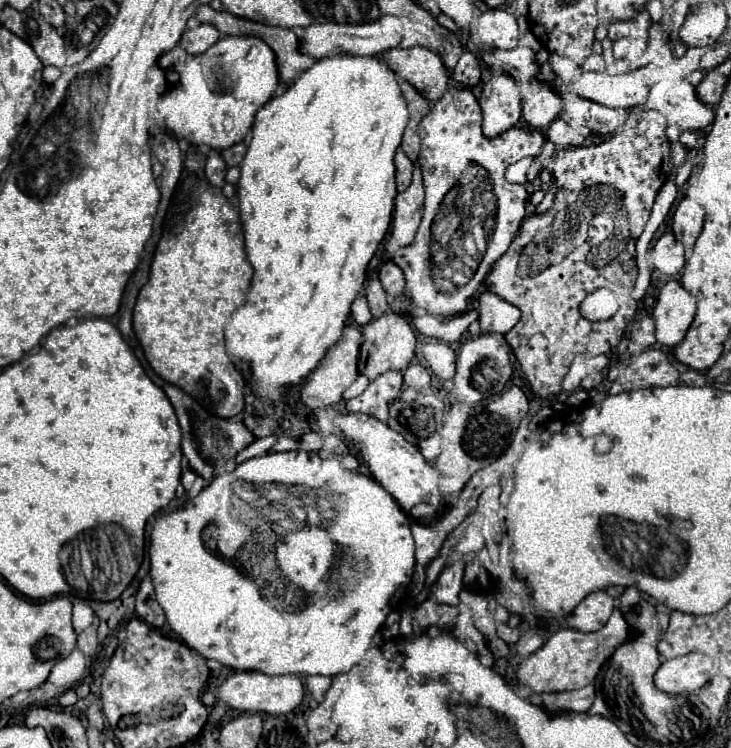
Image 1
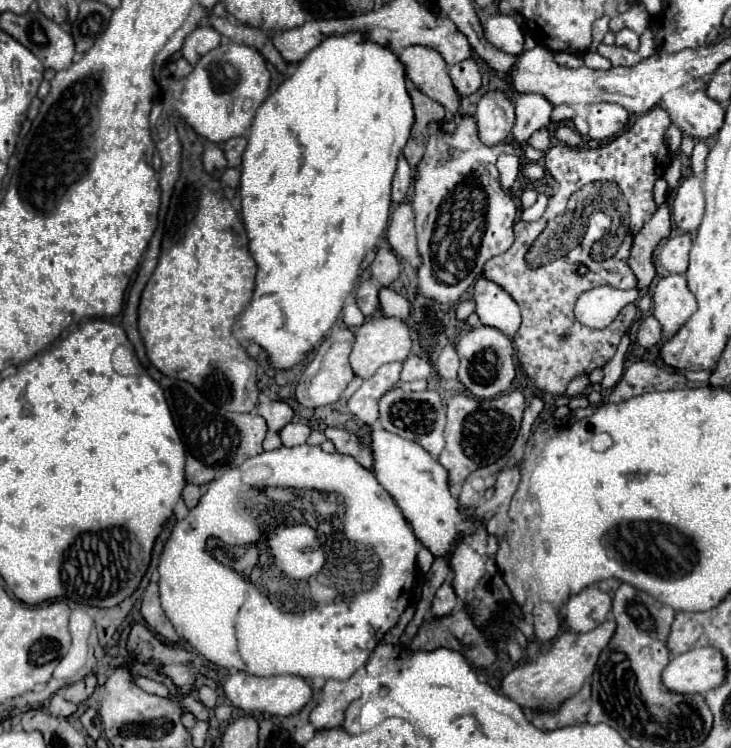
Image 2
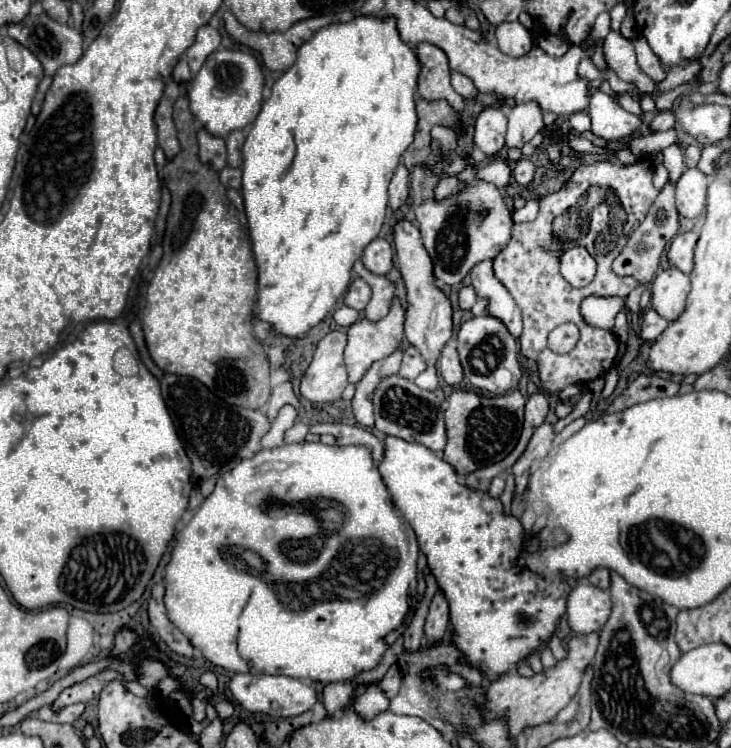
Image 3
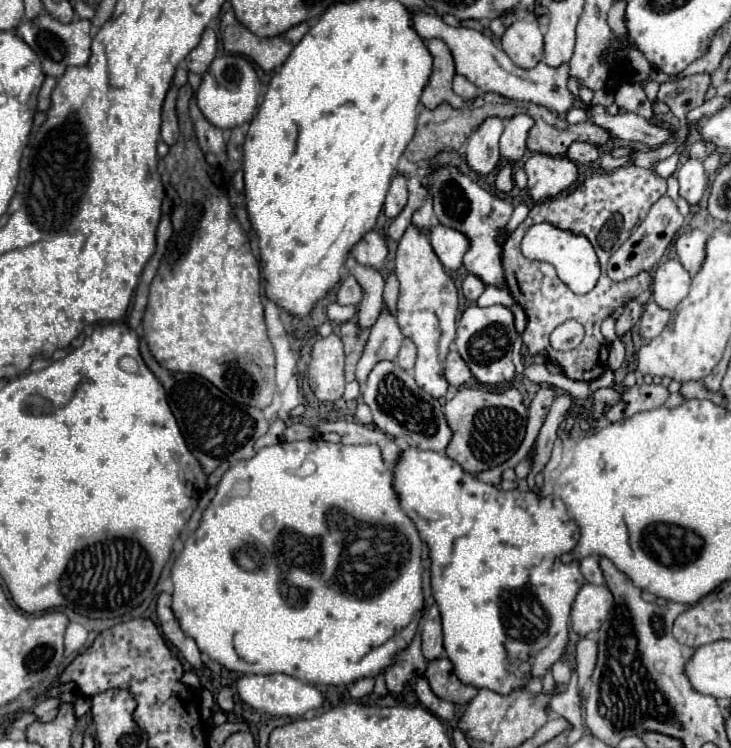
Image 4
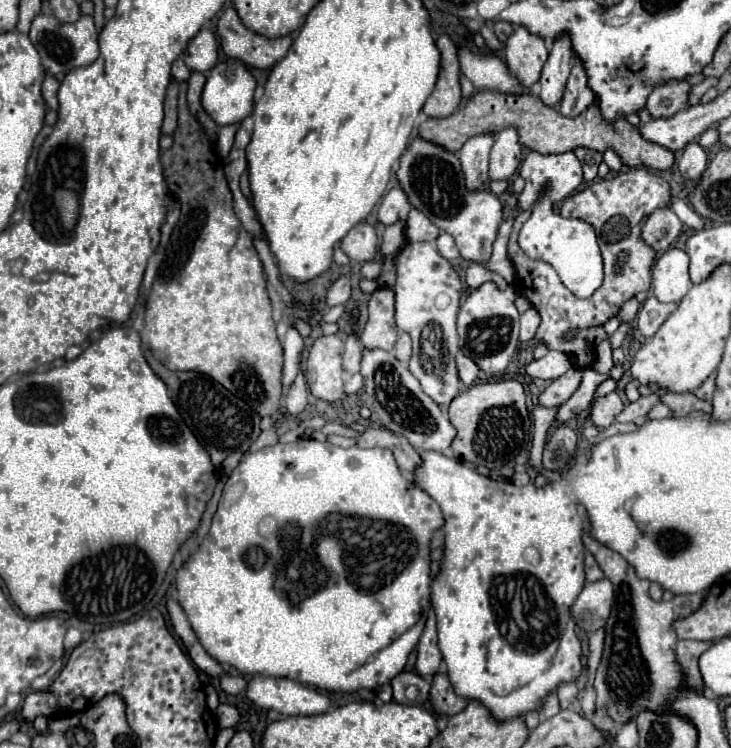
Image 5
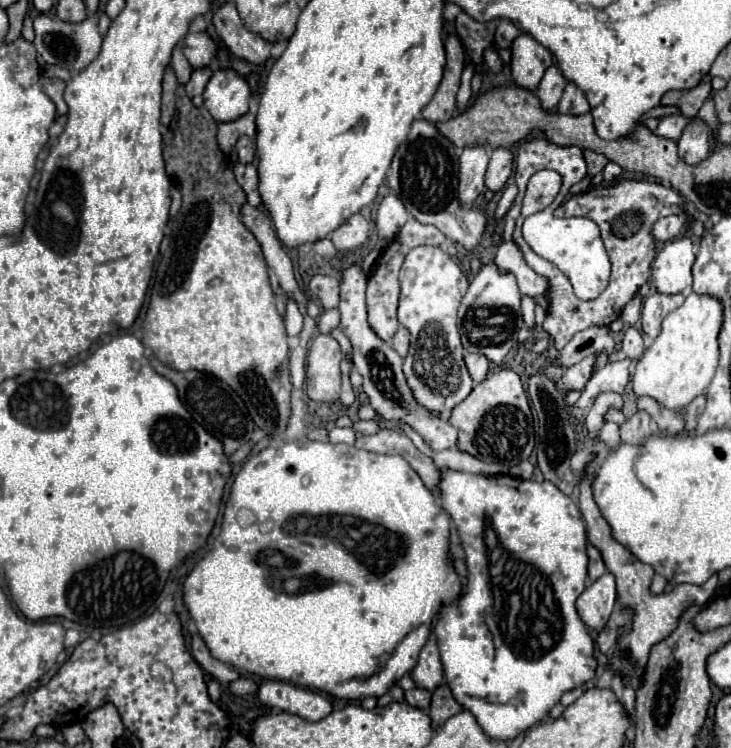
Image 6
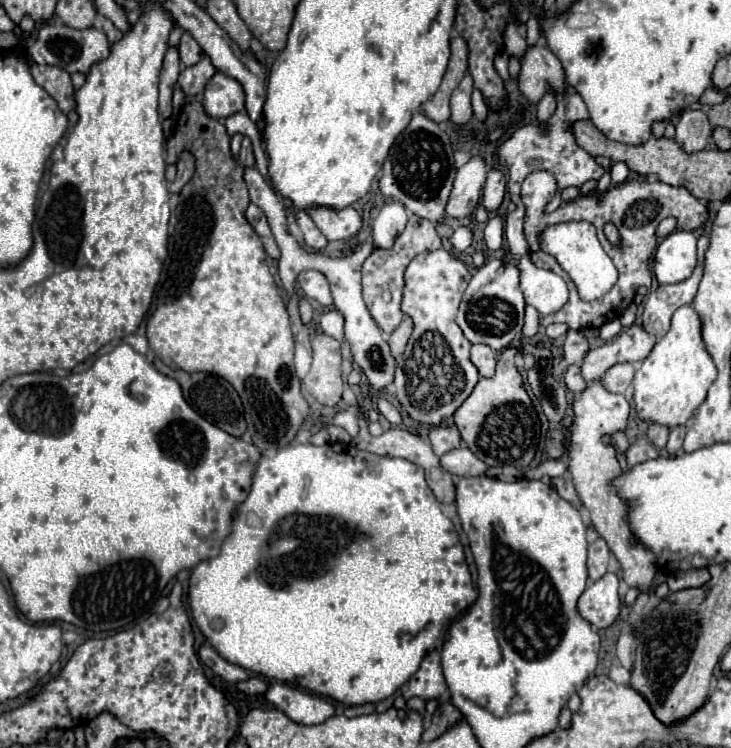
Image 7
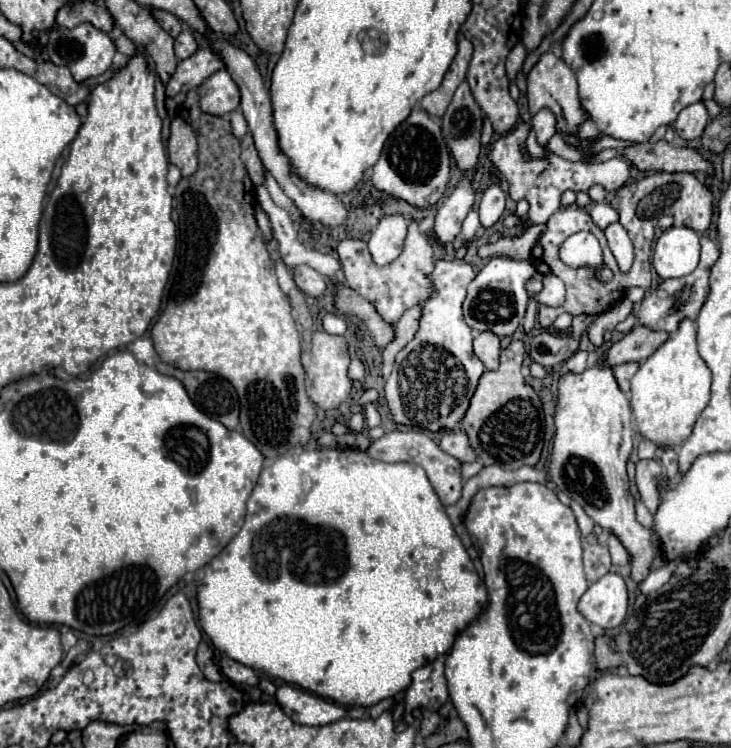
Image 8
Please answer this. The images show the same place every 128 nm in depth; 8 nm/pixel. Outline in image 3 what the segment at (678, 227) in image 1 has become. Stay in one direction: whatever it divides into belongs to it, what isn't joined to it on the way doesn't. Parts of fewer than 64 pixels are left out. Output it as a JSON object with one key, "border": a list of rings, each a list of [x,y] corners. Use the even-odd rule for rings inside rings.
{"border":[[[688,168],[676,182],[676,208],[684,218],[696,218],[706,206],[708,196],[708,176],[698,168]]]}

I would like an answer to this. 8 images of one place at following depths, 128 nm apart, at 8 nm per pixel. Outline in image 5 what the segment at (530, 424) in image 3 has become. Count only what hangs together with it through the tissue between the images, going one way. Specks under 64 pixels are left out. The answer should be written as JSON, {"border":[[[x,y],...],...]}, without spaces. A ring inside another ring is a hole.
{"border":[[[574,364],[566,374],[562,374],[556,380],[552,380],[552,384],[540,396],[540,406],[550,408],[550,406],[564,404],[578,390],[582,374],[584,374],[584,368],[580,368],[580,366]]]}

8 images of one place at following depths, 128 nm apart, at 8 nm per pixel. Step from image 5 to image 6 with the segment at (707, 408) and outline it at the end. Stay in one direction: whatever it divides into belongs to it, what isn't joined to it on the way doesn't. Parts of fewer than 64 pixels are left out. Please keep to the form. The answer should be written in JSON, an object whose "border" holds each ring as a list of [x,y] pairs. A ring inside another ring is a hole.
{"border":[[[638,398],[638,408],[650,414],[650,418],[652,418],[654,424],[658,426],[658,432],[660,432],[660,434],[674,436],[674,434],[682,432],[682,428],[684,428],[682,412],[664,410],[664,408],[656,406],[656,402],[652,402],[652,398]]]}

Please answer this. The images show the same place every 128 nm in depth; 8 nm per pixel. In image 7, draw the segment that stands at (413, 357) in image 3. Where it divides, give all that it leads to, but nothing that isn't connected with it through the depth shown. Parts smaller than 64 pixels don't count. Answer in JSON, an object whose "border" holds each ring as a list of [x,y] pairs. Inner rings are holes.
{"border":[[[404,316],[404,320],[400,322],[400,326],[390,334],[388,344],[390,344],[390,350],[392,350],[392,356],[394,356],[394,358],[398,358],[398,356],[404,352],[406,342],[408,342],[408,338],[410,338],[410,334],[412,334],[412,328],[414,328],[412,318],[410,318],[410,316]]]}

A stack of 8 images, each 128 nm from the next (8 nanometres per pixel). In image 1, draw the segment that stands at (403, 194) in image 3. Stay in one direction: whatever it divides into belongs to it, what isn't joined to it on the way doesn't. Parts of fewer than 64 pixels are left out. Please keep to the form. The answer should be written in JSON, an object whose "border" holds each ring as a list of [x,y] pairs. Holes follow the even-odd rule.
{"border":[[[398,150],[398,154],[396,154],[396,184],[398,184],[398,192],[404,192],[410,186],[412,172],[414,172],[412,162],[408,160],[408,156],[402,150]]]}

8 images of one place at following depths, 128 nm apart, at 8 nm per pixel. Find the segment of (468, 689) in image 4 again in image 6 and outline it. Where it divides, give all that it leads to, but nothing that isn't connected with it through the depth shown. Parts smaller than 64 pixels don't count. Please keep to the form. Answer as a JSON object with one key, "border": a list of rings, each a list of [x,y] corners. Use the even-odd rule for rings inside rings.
{"border":[[[446,684],[438,686],[434,690],[432,696],[432,710],[430,710],[430,718],[432,718],[432,728],[442,726],[448,718],[456,716],[458,712],[462,712],[462,706],[454,700],[450,688]]]}

